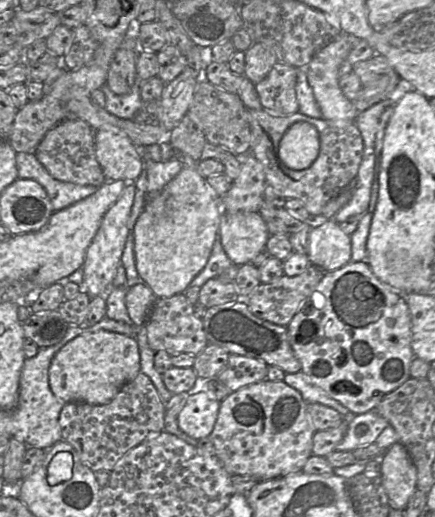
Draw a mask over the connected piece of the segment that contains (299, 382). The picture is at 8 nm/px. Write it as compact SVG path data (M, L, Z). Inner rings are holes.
M302 371L296 373L286 373L283 381L296 389L306 403L320 403L335 409L343 417L350 419L354 416L349 409L330 398L323 389L316 386L309 376Z

